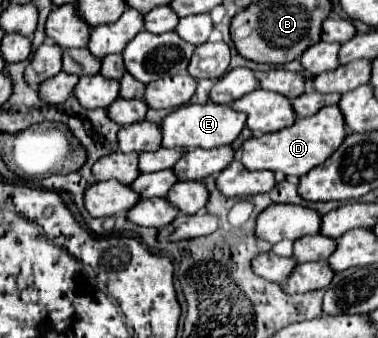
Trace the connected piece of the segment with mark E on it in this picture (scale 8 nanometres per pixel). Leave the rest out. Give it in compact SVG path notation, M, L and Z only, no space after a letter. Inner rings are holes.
M206 102L206 104L188 104L182 106L174 112L170 112L162 122L162 146L164 148L216 148L222 144L232 144L242 128L246 126L246 114L244 112L236 112L230 106L222 106L216 102Z

